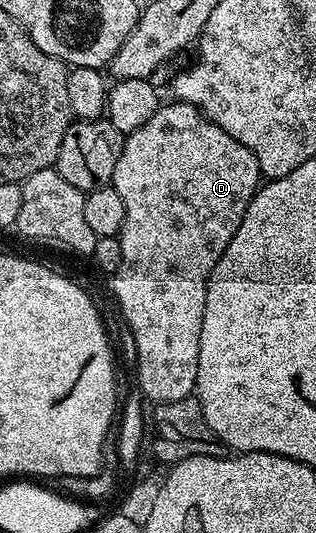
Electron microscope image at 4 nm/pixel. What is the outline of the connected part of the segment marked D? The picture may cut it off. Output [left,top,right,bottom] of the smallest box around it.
[110,102,262,405]

